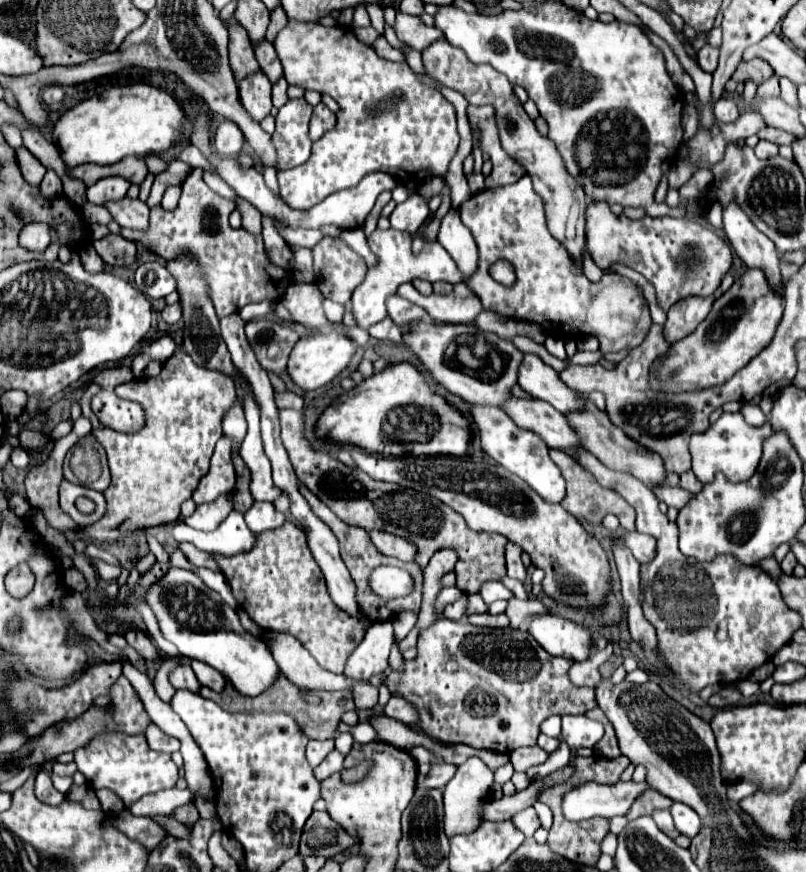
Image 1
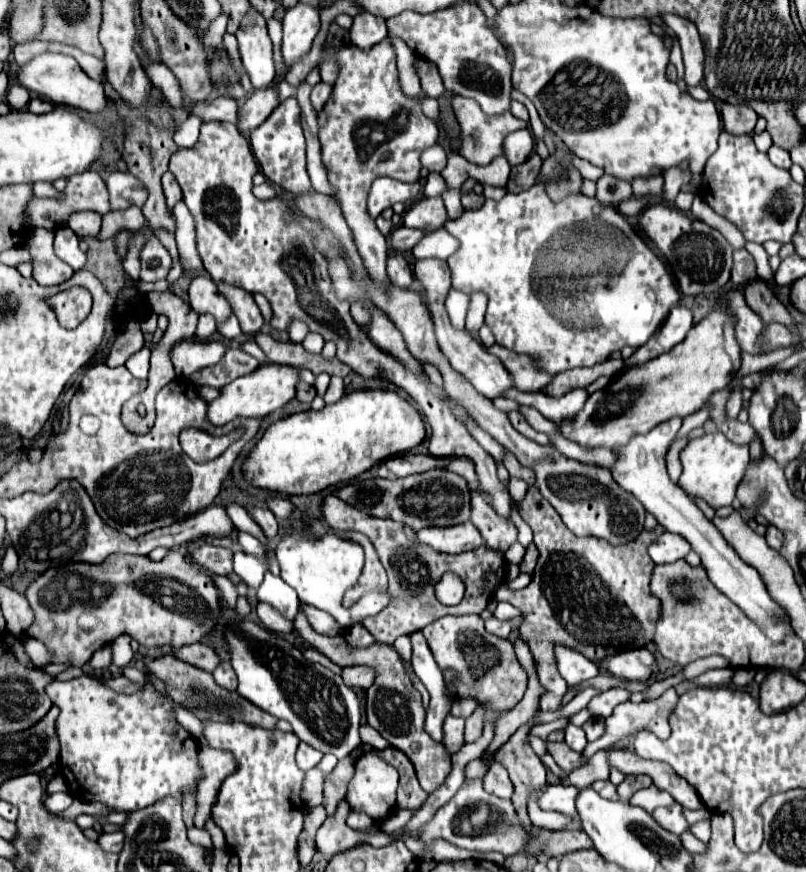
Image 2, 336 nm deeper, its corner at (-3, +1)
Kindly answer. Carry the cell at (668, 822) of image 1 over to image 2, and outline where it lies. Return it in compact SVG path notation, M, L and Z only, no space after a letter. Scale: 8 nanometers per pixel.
M654 784L644 788L644 790L638 790L630 800L628 800L632 806L638 806L638 808L644 808L646 812L652 812L660 806L672 806L674 804L674 798L664 792L664 790L658 790Z

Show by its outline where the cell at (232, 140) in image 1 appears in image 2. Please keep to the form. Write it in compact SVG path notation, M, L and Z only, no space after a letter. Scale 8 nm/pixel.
M268 86L264 90L254 90L244 104L240 106L240 122L238 122L238 130L240 132L248 132L254 130L256 126L260 126L270 114L272 110L280 104L278 100L278 90L274 86Z

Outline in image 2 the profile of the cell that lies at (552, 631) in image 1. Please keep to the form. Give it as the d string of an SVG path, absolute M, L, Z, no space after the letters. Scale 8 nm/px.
M646 648L626 650L620 654L612 654L604 660L604 666L608 668L608 672L624 680L648 680L652 676L654 664L656 664L656 658Z

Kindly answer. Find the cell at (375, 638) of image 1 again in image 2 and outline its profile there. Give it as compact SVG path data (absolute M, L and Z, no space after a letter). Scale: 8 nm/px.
M248 618L230 622L226 642L232 654L232 668L238 676L238 692L246 700L280 720L288 720L294 734L322 754L330 752L342 760L362 744L358 736L360 700L338 674L306 660L302 650L292 646L284 636L272 634Z

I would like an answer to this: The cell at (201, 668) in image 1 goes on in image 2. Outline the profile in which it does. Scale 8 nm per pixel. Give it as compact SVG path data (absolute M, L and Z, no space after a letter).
M220 662L218 668L212 672L212 676L214 676L214 680L216 680L220 686L224 686L224 688L228 688L228 690L236 690L236 686L238 686L238 682L236 682L236 672L232 670L230 662Z

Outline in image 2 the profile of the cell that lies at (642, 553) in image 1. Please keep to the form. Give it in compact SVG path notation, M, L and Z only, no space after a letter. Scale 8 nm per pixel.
M664 532L660 538L656 538L650 544L648 552L656 564L668 564L668 562L682 560L690 552L690 544L684 542L684 538L680 538L678 534Z

